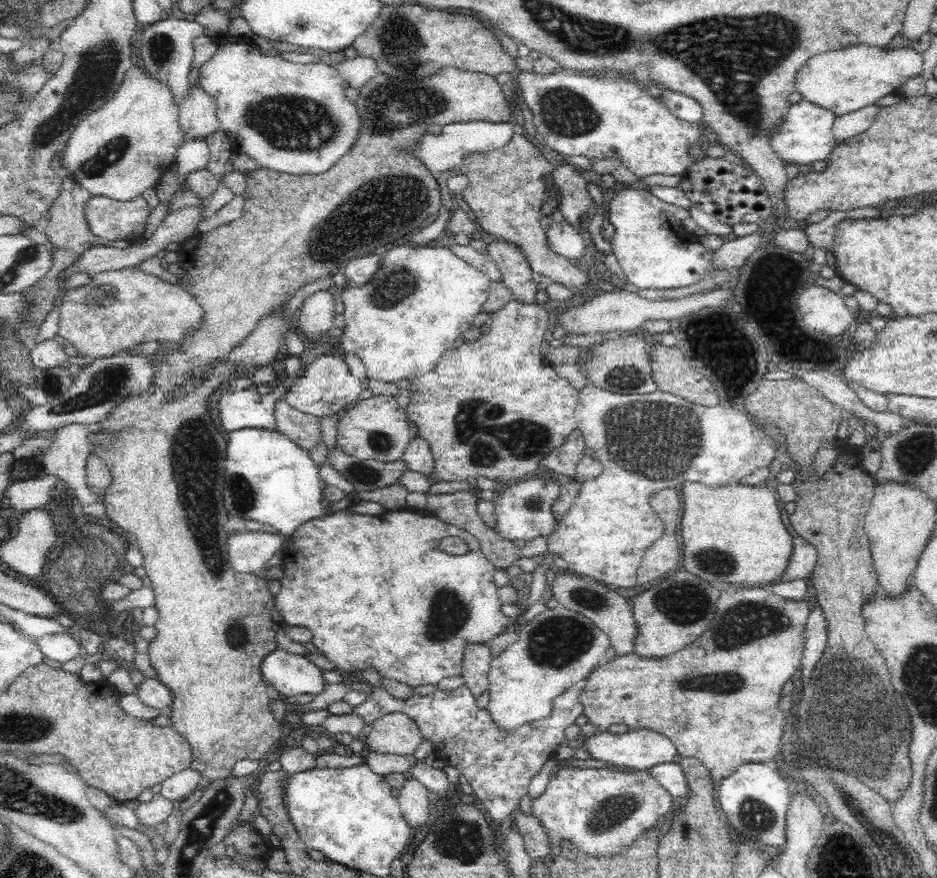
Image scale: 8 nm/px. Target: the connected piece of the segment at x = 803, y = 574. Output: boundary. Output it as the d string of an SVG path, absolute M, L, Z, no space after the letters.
M781 499L778 508L780 508L780 514L782 514L784 526L788 528L790 536L792 536L792 556L790 556L788 568L786 568L786 572L783 578L780 578L780 581L782 579L808 578L818 562L818 551L810 541L793 530L788 520L790 513L785 509L785 503Z

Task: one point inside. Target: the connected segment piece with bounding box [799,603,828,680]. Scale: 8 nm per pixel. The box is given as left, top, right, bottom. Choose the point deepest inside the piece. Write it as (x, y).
(816, 634)

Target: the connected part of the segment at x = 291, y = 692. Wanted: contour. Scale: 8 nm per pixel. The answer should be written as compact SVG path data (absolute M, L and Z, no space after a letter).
M282 648L270 652L262 660L261 669L267 685L272 685L281 698L318 695L330 686L325 679L325 672L316 664Z

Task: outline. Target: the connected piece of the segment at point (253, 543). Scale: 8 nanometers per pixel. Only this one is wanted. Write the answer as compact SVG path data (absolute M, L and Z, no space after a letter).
M231 532L227 538L230 564L236 572L259 574L274 555L282 553L287 539L280 532Z

